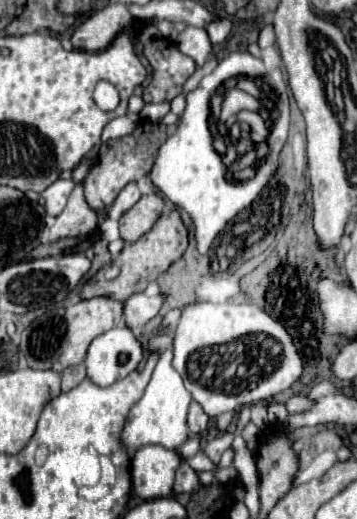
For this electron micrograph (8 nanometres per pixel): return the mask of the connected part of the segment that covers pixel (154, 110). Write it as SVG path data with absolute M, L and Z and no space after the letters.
M161 102L161 104L145 104L143 110L139 112L139 116L141 116L143 120L149 120L149 122L159 122L167 112L169 112L169 102Z

